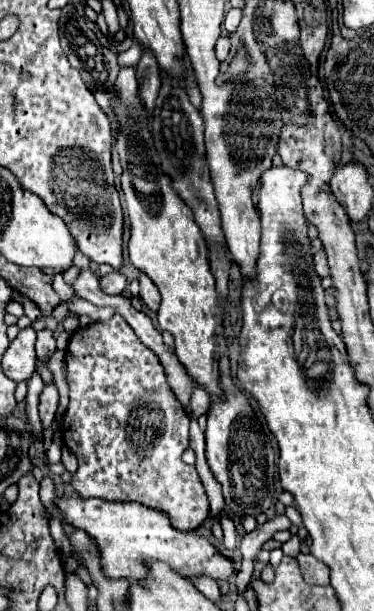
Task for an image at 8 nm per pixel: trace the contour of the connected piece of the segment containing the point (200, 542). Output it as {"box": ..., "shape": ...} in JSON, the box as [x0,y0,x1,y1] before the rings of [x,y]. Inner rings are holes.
{"box":[54,495,234,579],"shape":[[[64,495],[56,497],[54,505],[62,513],[64,523],[84,531],[96,543],[102,573],[110,579],[144,579],[148,575],[148,569],[144,567],[146,559],[164,561],[182,577],[208,575],[212,579],[228,579],[234,573],[230,559],[220,555],[206,537],[198,535],[196,531],[174,529],[166,515],[160,511],[150,511],[150,507],[142,507],[140,503],[110,503],[104,499]]]}

